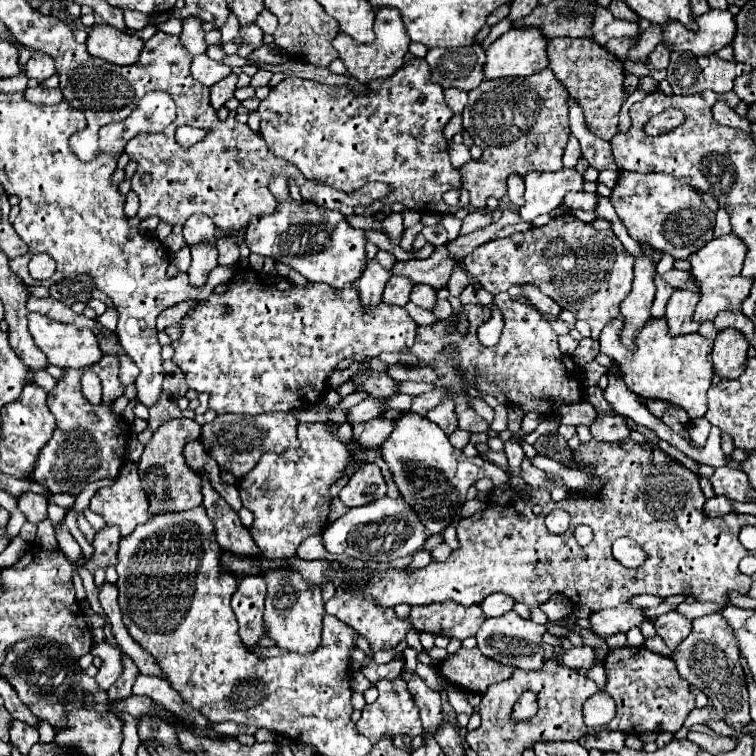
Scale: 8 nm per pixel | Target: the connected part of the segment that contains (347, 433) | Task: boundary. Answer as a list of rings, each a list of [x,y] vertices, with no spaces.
[[[331,421],[327,422],[331,430],[342,442],[349,442],[352,437],[352,426],[348,423],[335,424]]]

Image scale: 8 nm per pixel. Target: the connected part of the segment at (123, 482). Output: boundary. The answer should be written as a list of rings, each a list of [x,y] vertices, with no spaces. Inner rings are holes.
[[[133,461],[131,465],[121,467],[113,485],[97,489],[89,503],[89,509],[99,513],[107,525],[117,525],[121,535],[129,535],[137,525],[151,517],[147,507],[147,495]]]

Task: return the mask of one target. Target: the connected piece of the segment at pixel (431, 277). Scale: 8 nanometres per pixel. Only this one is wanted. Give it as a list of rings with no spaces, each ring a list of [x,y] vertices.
[[[435,249],[429,259],[397,261],[391,269],[391,275],[403,275],[415,283],[427,283],[435,289],[441,289],[447,287],[447,279],[455,263],[455,259],[447,259],[447,249]]]

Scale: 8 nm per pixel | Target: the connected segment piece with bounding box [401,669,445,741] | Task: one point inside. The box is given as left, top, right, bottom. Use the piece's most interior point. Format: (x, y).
(429, 703)

